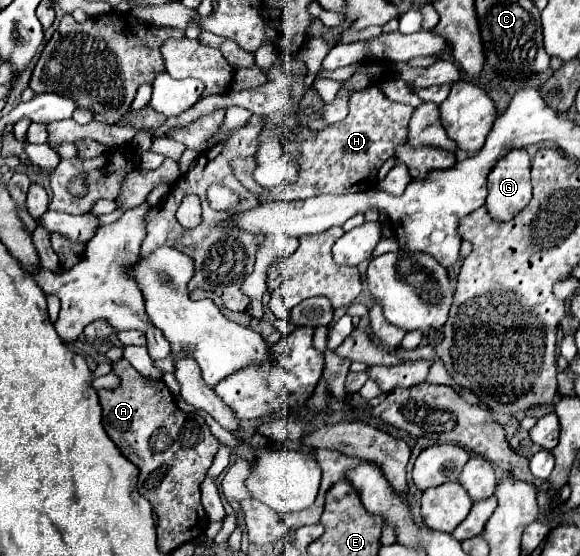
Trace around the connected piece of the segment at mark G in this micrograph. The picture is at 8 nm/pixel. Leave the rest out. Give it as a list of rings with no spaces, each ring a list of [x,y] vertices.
[[[522,148],[510,150],[488,174],[486,208],[494,220],[510,220],[532,198],[530,154]]]

